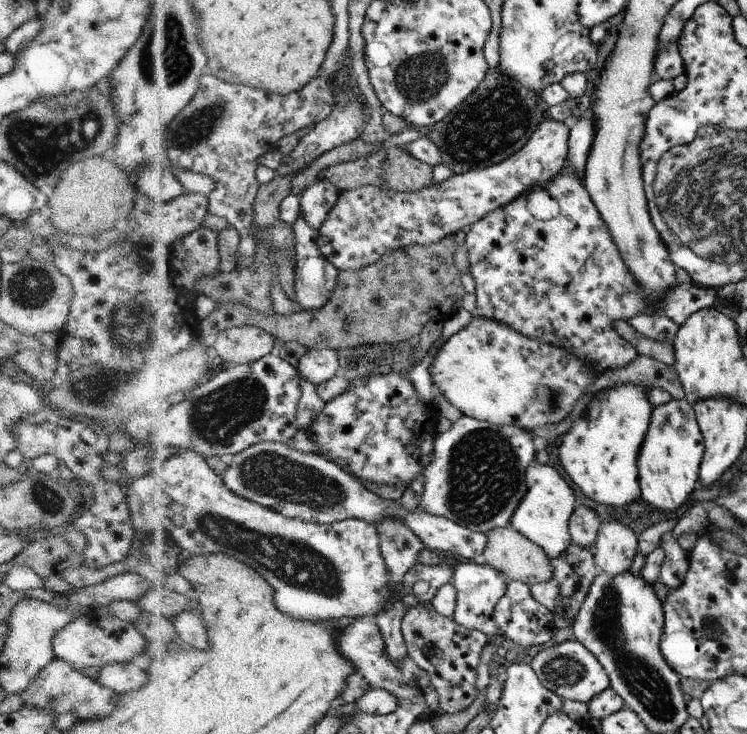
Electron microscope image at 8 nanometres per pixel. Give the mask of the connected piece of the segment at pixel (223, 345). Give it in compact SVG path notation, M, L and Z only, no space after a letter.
M244 325L226 329L218 334L216 350L231 366L258 362L261 358L277 351L276 337L258 326Z

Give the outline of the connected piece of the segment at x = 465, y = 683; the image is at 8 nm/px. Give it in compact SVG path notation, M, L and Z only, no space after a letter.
M417 601L403 614L402 634L408 658L428 674L430 684L438 694L440 710L450 714L466 710L476 700L476 670L480 664L480 654L490 638L482 632L456 624L451 617L442 616Z

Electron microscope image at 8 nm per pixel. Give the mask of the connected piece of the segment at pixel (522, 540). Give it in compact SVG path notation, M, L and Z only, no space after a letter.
M511 524L505 527L498 527L486 533L488 544L479 559L490 566L494 566L498 572L511 578L512 581L520 581L529 586L548 582L554 576L552 559L535 542L530 542L526 535L518 531Z

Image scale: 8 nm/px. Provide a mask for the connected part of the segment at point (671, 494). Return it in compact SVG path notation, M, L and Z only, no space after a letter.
M673 399L654 410L654 426L650 426L650 442L642 450L641 498L646 504L662 512L672 512L688 504L694 484L698 480L698 466L702 460L702 433L694 407L687 400Z

